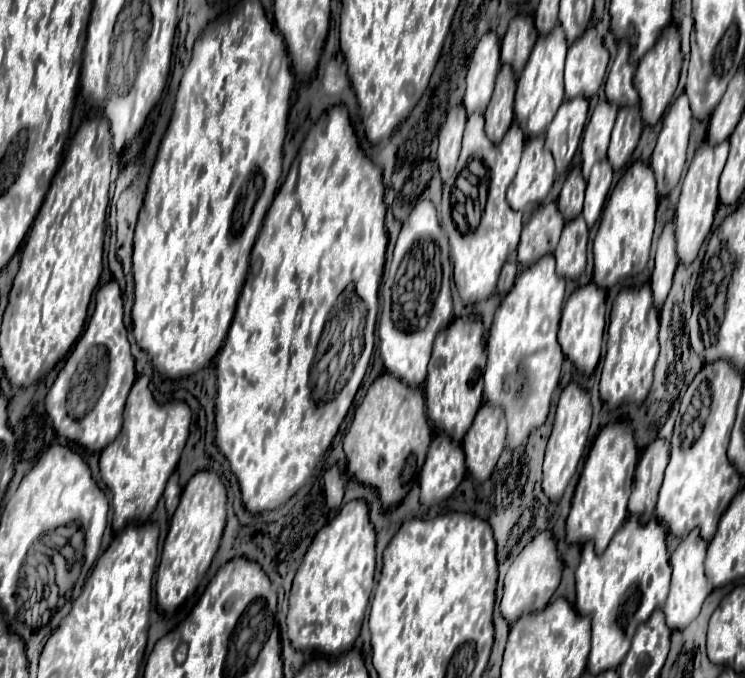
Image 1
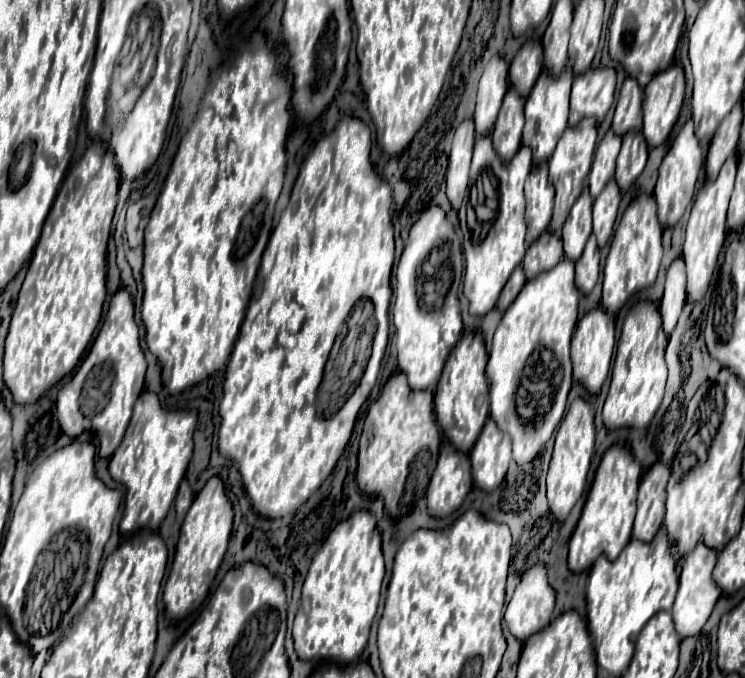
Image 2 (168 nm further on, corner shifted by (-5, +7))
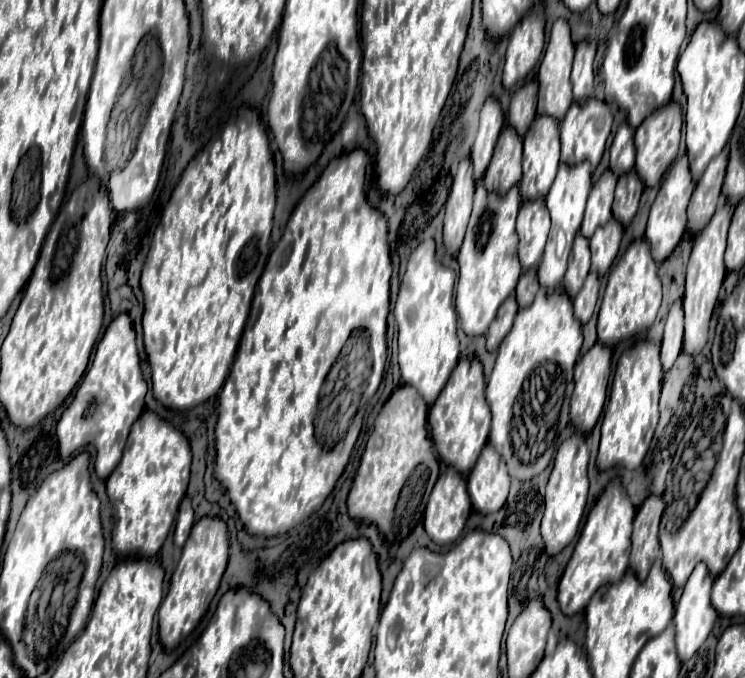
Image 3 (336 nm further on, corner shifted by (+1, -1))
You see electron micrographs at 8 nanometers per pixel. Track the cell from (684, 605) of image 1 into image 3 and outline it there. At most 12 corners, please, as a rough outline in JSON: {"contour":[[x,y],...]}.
{"contour":[[704,563],[676,605],[676,651],[688,661],[710,635],[714,577]]}

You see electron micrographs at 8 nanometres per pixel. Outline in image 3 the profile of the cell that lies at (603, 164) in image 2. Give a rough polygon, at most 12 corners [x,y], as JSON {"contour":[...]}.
{"contour":[[606,171],[592,187],[582,223],[590,239],[612,219],[616,175]]}

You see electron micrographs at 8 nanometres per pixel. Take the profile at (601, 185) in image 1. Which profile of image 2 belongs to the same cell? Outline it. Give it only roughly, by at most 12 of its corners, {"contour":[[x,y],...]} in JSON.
{"contour":[[610,179],[594,199],[594,235],[600,247],[612,237],[620,189]]}

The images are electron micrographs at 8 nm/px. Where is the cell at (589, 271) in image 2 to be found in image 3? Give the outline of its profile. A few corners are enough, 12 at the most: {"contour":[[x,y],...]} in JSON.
{"contour":[[590,271],[574,299],[582,325],[594,315],[600,291],[598,275]]}

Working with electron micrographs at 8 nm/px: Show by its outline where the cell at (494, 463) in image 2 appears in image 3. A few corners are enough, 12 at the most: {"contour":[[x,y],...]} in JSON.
{"contour":[[488,443],[468,475],[474,511],[504,507],[510,475]]}

